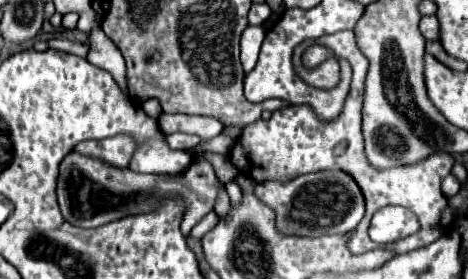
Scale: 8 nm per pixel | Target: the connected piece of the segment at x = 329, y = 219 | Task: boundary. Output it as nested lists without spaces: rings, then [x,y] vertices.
[[[316,171],[290,181],[258,183],[258,197],[278,213],[278,229],[290,235],[320,237],[354,229],[364,217],[364,195],[358,183],[346,171]]]

